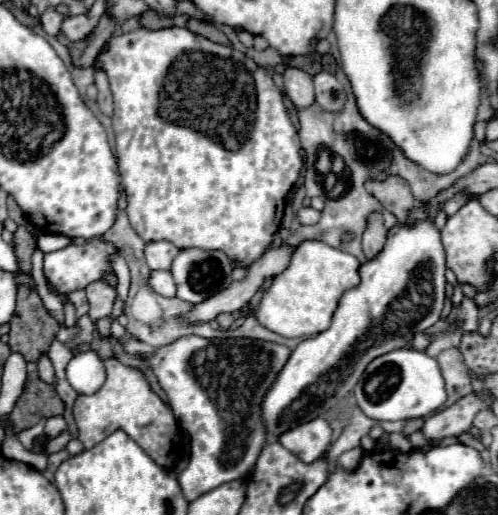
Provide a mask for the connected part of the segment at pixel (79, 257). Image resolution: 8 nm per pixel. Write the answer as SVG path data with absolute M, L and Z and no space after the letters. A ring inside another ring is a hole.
M95 239L85 245L69 245L45 255L45 277L59 291L69 293L83 289L87 283L101 281L103 273L111 273L109 255L115 251L111 243Z

